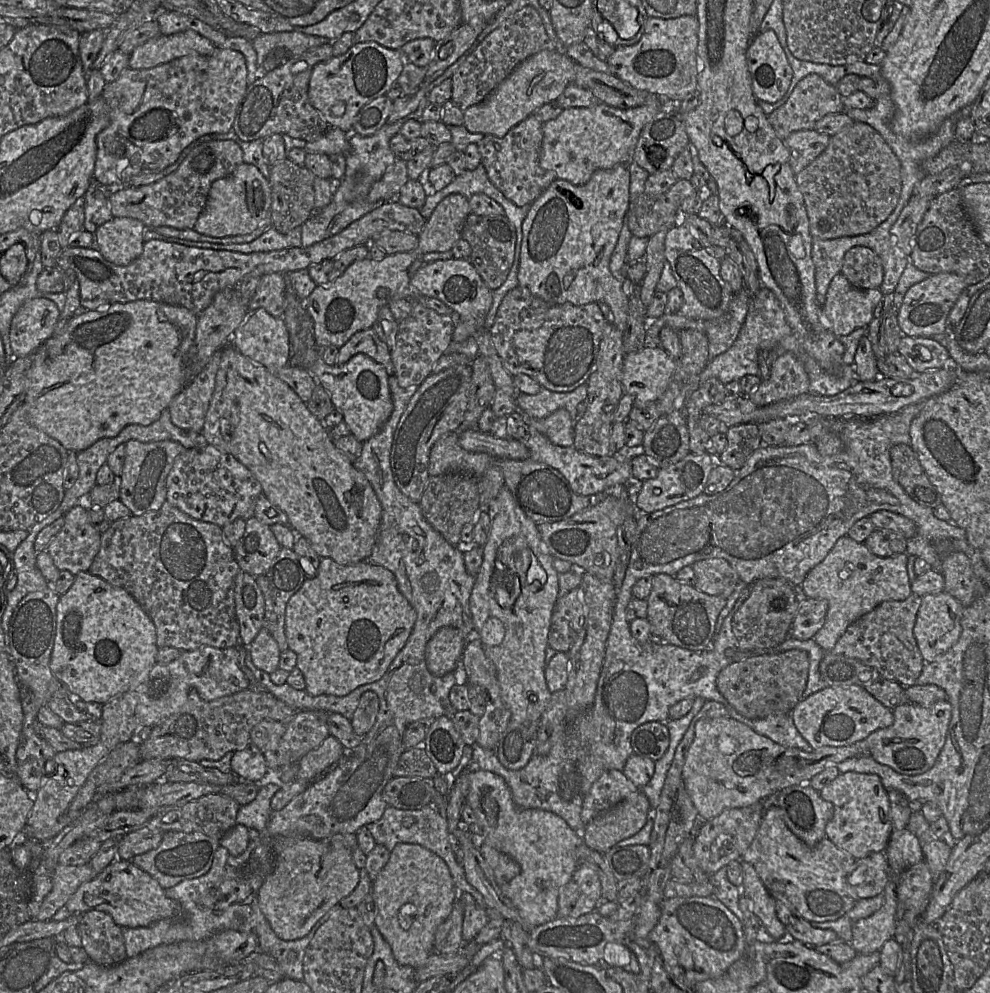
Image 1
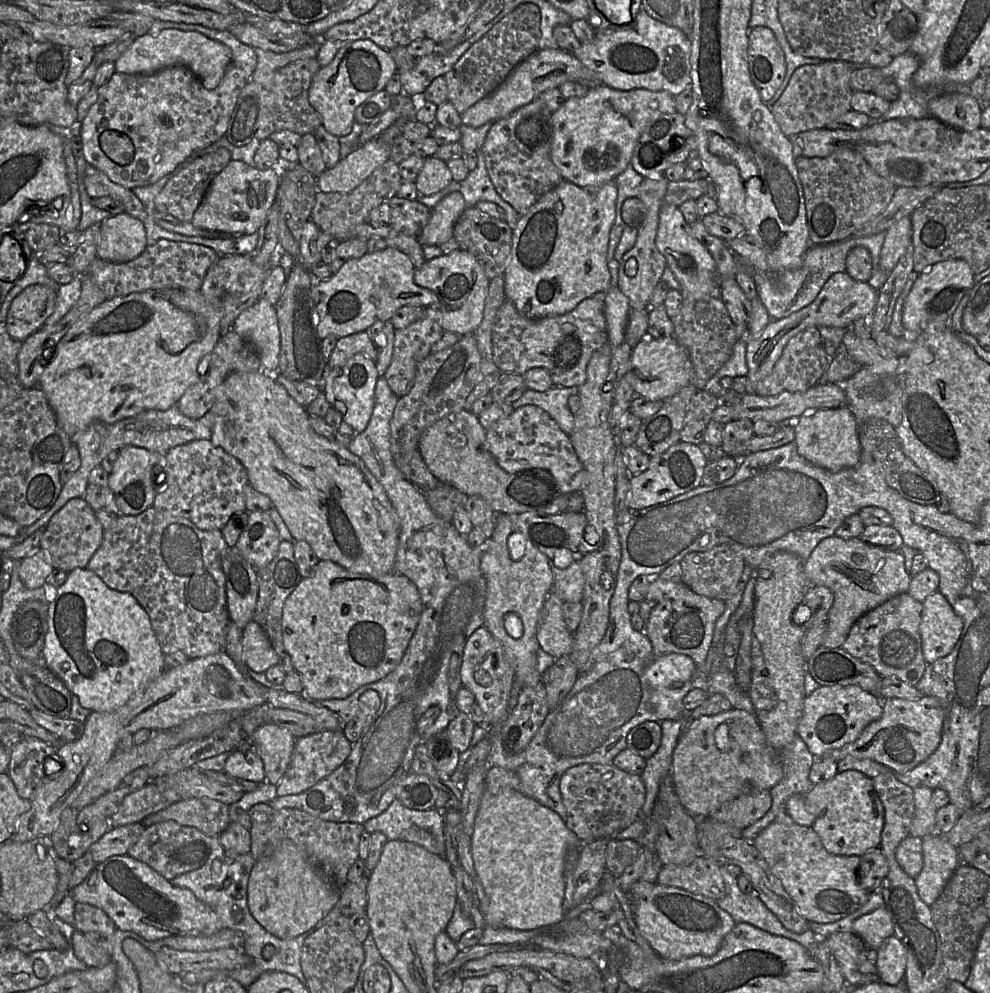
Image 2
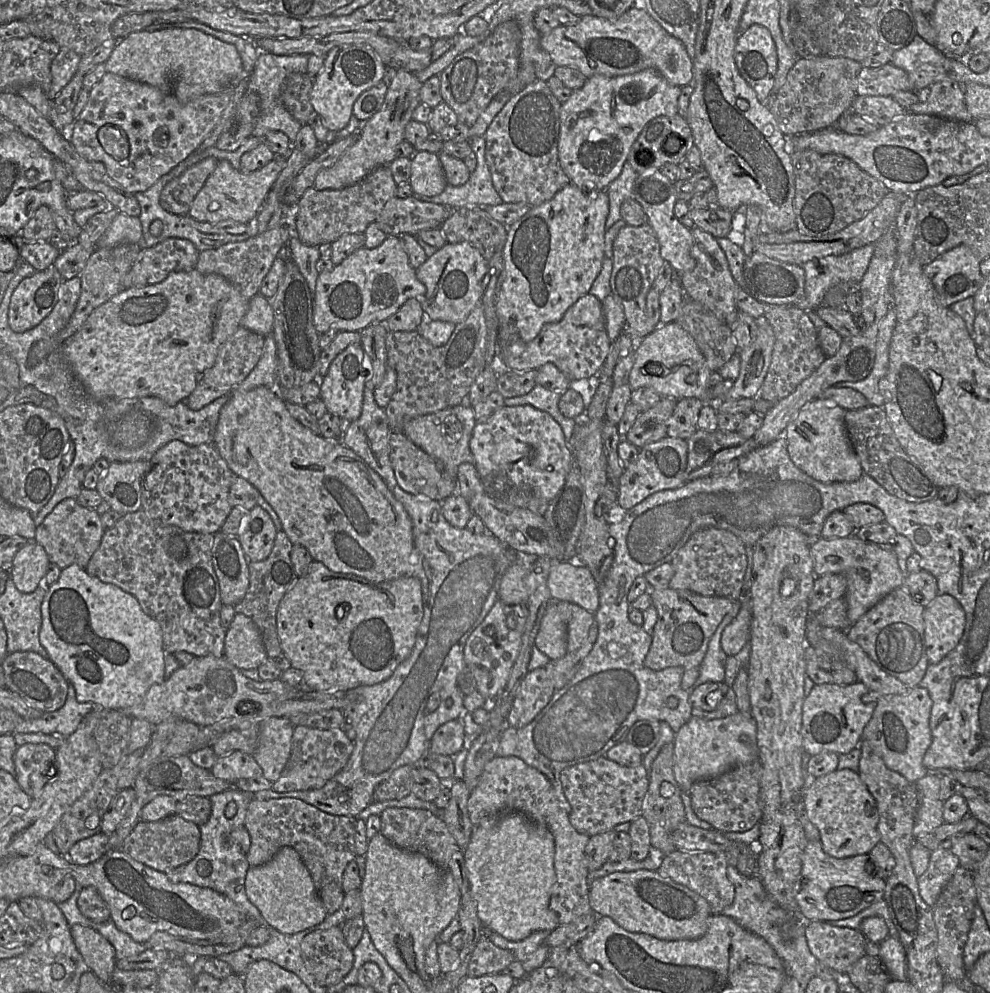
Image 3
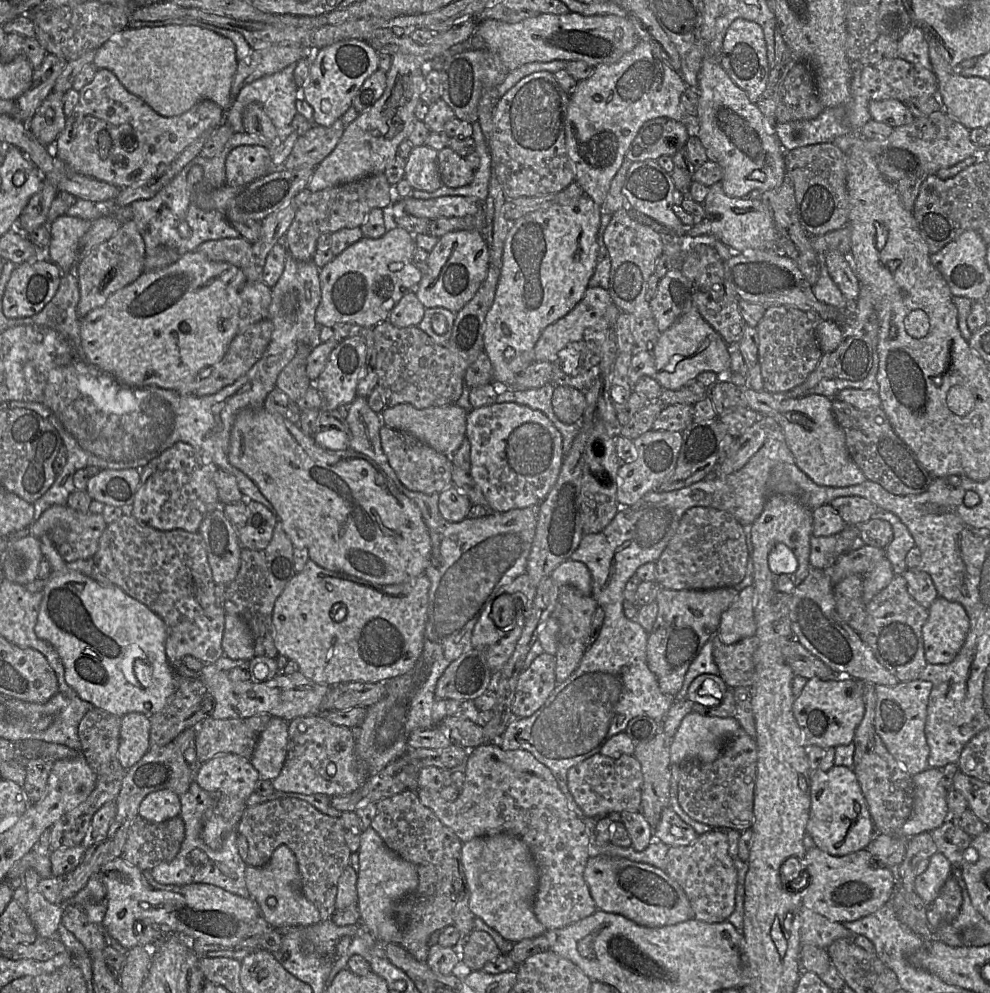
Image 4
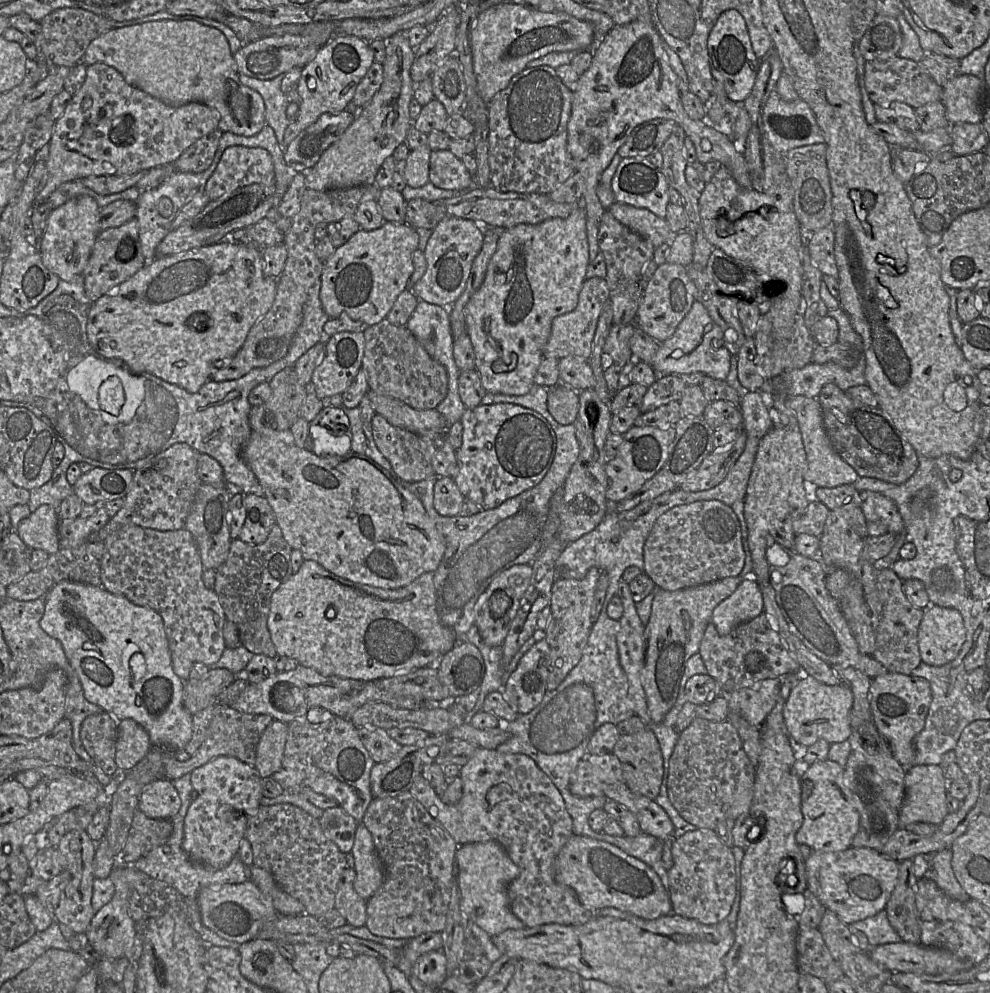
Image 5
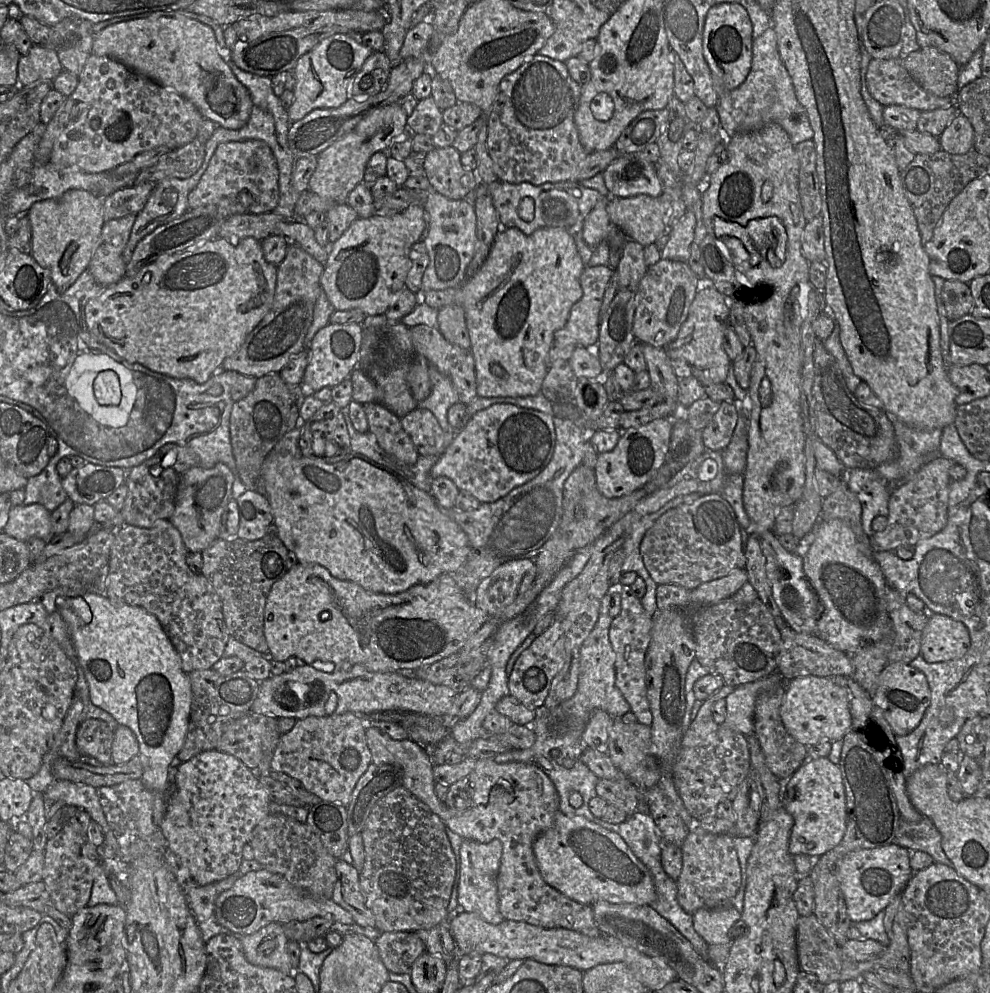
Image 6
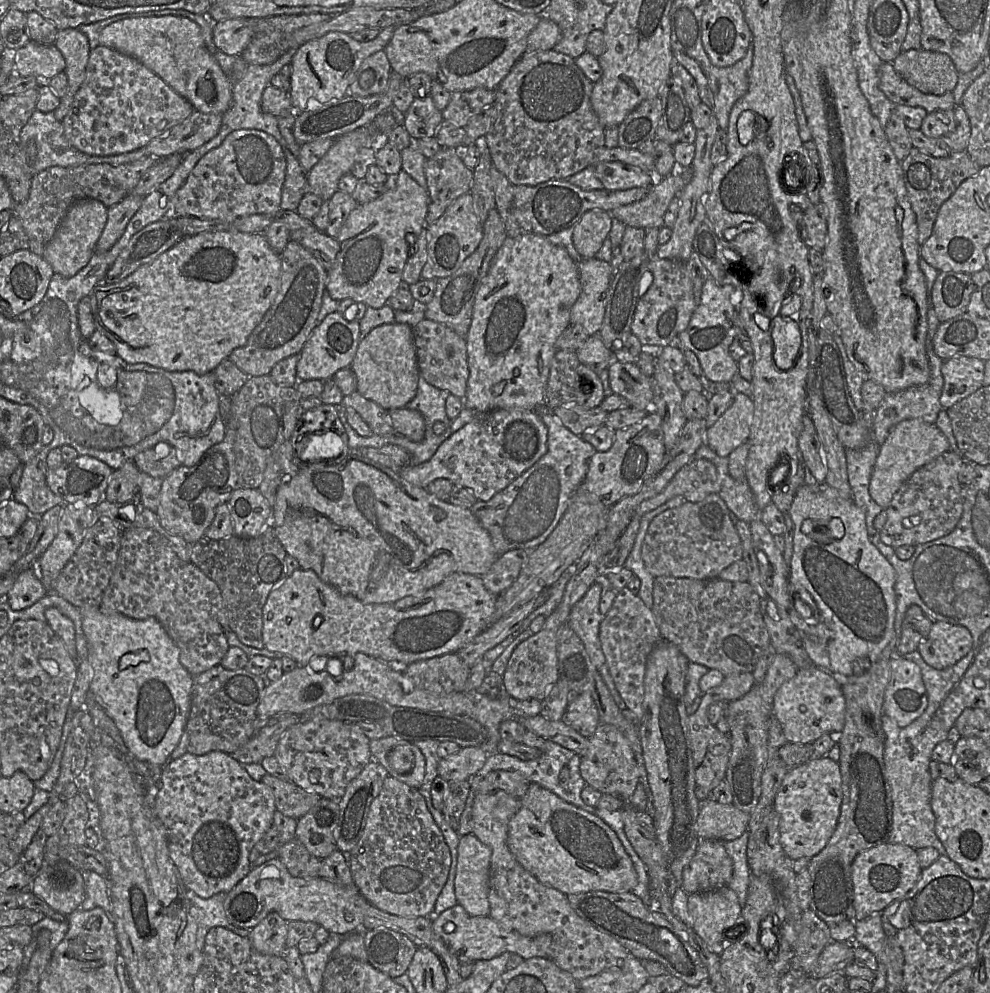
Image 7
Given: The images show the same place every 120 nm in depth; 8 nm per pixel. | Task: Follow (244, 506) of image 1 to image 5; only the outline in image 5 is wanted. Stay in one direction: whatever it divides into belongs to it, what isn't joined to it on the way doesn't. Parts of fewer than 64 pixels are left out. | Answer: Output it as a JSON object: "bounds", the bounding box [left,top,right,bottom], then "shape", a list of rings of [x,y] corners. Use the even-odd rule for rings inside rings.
{"bounds":[90,443,202,542],"shape":[[[176,443],[134,471],[123,507],[107,524],[90,536],[90,542],[104,541],[112,532],[126,525],[138,525],[159,531],[185,527],[195,496],[202,485],[197,472],[198,452],[186,443]]]}

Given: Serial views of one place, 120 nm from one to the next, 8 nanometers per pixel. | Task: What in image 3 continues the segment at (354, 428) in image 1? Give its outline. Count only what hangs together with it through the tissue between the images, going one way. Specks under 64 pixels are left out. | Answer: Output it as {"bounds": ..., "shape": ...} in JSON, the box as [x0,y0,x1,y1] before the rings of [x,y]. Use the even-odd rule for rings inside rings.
{"bounds":[320,343,366,421],"shape":[[[361,343],[351,344],[332,361],[320,386],[320,399],[327,412],[349,421],[358,419],[362,412],[363,395],[366,381],[366,355]]]}

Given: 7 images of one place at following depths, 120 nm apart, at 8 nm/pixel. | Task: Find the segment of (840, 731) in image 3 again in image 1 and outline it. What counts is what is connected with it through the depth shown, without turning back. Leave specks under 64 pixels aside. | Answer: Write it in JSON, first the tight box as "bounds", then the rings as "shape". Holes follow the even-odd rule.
{"bounds":[790,685,894,750],"shape":[[[858,685],[826,687],[801,699],[790,716],[799,733],[814,750],[854,744],[871,733],[892,725],[894,721],[892,710]]]}

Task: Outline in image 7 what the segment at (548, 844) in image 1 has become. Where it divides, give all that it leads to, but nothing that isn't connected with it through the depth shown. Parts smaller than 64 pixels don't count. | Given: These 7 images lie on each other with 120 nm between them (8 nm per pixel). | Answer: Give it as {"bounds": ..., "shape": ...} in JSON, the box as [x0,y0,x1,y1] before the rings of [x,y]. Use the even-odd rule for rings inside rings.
{"bounds":[455,833,492,916],"shape":[[[473,833],[460,836],[455,896],[471,916],[489,916],[489,871],[492,850]]]}

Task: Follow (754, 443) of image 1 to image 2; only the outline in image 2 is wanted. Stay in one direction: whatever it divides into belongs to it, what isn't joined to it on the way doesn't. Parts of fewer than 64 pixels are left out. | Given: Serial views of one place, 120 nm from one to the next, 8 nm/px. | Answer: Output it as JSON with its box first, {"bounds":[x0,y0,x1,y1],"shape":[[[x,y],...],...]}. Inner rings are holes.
{"bounds":[721,418,754,459],"shape":[[[742,418],[723,425],[721,449],[725,455],[735,459],[746,456],[746,443],[754,436],[753,422]]]}

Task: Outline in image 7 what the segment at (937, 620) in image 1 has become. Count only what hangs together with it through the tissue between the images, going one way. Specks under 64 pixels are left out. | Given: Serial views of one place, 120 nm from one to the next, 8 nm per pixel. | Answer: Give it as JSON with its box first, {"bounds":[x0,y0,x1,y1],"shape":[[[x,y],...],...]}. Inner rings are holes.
{"bounds":[918,621,973,669],"shape":[[[934,621],[928,636],[918,646],[925,662],[935,669],[945,669],[964,658],[973,645],[969,630],[961,625]]]}

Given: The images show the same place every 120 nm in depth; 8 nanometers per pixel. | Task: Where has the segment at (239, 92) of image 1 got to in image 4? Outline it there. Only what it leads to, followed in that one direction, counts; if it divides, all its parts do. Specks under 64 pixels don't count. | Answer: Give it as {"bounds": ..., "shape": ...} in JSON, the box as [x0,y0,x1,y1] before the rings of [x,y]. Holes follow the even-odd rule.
{"bounds":[49,69,225,188],"shape":[[[98,69],[95,73],[93,80],[84,86],[79,91],[79,101],[74,107],[72,113],[66,118],[66,123],[64,129],[57,136],[55,141],[51,142],[49,145],[50,149],[54,146],[55,155],[72,168],[75,172],[107,182],[109,184],[115,185],[120,188],[125,188],[130,185],[133,185],[137,182],[142,182],[144,180],[150,179],[153,177],[160,169],[163,169],[165,166],[170,165],[191,143],[193,143],[202,133],[204,133],[209,128],[217,127],[225,121],[225,111],[215,102],[211,100],[202,100],[192,106],[188,111],[171,117],[165,117],[153,110],[143,99],[139,96],[130,93],[118,80],[114,73],[107,69]],[[105,130],[109,133],[112,145],[110,149],[104,149],[98,144],[98,134],[100,131]]]}

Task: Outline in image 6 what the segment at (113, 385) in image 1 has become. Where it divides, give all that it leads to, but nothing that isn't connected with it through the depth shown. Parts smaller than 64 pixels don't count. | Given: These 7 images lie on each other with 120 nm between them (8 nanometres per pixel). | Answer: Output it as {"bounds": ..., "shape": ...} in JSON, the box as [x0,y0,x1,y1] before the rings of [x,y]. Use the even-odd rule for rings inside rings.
{"bounds":[85,237,278,384],"shape":[[[224,237],[207,240],[196,248],[183,252],[162,255],[140,270],[134,277],[124,277],[118,283],[103,288],[96,297],[85,306],[85,319],[89,332],[103,345],[131,364],[141,364],[151,371],[175,379],[191,379],[203,384],[222,368],[224,360],[235,354],[244,343],[248,334],[261,322],[274,302],[278,267],[266,261],[261,241],[247,237],[240,240],[228,240]]]}

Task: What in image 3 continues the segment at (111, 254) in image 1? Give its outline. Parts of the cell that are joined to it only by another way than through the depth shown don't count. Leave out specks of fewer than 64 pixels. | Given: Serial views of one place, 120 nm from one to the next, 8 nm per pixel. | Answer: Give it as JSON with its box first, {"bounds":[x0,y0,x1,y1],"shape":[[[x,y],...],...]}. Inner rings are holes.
{"bounds":[97,213,143,248],"shape":[[[118,213],[98,241],[97,248],[112,247],[120,243],[142,243],[143,233],[140,219]]]}

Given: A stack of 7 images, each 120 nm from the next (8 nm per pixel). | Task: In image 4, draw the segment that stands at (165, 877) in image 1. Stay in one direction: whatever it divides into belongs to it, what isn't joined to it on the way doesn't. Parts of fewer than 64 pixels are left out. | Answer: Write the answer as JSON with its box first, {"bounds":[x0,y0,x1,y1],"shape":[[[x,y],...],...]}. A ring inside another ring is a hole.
{"bounds":[121,815,185,870],"shape":[[[138,815],[129,829],[121,857],[132,866],[151,870],[160,863],[173,860],[179,853],[184,838],[185,824],[180,816],[165,822],[149,822]]]}

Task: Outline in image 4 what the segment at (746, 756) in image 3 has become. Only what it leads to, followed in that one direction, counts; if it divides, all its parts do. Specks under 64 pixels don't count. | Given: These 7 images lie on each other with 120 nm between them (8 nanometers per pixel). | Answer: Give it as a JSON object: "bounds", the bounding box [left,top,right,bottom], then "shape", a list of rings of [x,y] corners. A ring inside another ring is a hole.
{"bounds":[670,712,740,764],"shape":[[[696,712],[689,713],[674,735],[670,749],[671,764],[715,761],[740,728],[735,717],[709,717]]]}

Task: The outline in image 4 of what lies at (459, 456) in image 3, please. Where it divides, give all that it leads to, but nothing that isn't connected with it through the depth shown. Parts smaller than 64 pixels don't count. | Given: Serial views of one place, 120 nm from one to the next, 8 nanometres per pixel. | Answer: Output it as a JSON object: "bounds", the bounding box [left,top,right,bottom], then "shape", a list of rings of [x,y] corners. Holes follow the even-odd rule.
{"bounds":[380,403,468,458],"shape":[[[403,403],[386,407],[380,413],[383,424],[388,428],[406,432],[450,458],[466,439],[467,416],[468,411],[456,404],[417,409],[411,404]]]}

